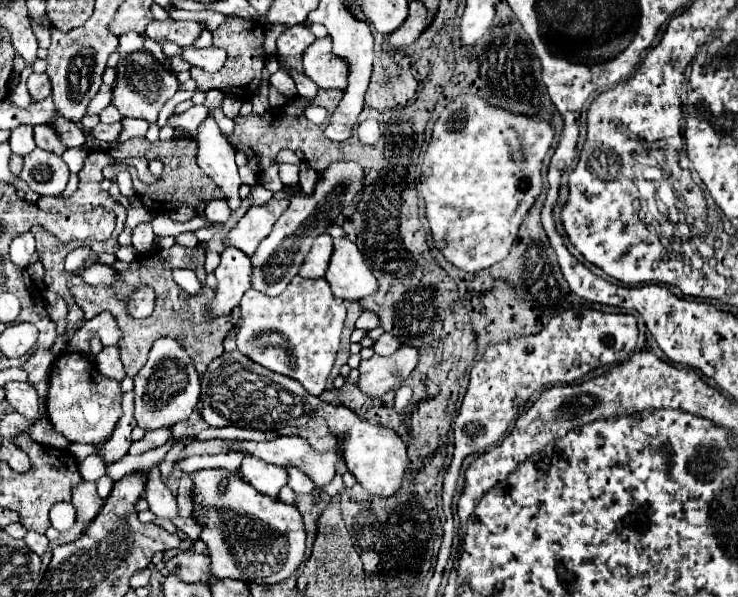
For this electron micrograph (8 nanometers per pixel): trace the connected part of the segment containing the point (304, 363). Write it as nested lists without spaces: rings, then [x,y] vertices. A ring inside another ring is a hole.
[[[299,275],[287,285],[287,289],[279,297],[267,297],[255,289],[249,289],[239,305],[241,323],[235,329],[237,333],[237,349],[247,355],[251,361],[299,381],[307,393],[321,395],[325,391],[325,383],[329,371],[333,367],[339,335],[343,331],[345,321],[345,305],[343,299],[335,297],[325,279],[301,279]],[[259,333],[281,333],[285,337],[283,347],[255,347],[255,337]]]

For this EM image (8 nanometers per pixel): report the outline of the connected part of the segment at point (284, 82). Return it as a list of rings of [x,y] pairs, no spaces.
[[[277,71],[271,75],[271,85],[275,89],[279,89],[285,97],[297,97],[297,89],[295,89],[295,83],[293,79],[285,73],[285,71]]]

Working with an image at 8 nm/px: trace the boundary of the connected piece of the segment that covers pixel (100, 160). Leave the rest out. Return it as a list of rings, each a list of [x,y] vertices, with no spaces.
[[[95,151],[95,153],[89,153],[89,157],[85,159],[85,167],[79,171],[79,187],[77,191],[65,199],[65,197],[41,197],[39,201],[39,209],[47,211],[47,213],[79,213],[79,211],[89,211],[91,207],[104,207],[107,211],[111,211],[116,215],[116,228],[111,235],[109,241],[93,241],[91,243],[91,249],[93,253],[115,253],[119,249],[119,243],[117,243],[117,237],[120,235],[124,228],[124,223],[126,220],[126,209],[123,205],[115,203],[109,199],[109,193],[101,191],[101,181],[103,181],[103,167],[107,163],[113,163],[113,159],[109,157],[109,153],[105,151]]]

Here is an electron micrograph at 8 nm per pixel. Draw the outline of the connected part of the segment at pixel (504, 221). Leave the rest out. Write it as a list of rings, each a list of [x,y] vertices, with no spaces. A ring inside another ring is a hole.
[[[457,97],[455,101],[451,101],[443,113],[437,117],[435,125],[433,125],[433,133],[431,133],[431,141],[429,141],[429,147],[423,155],[423,165],[421,165],[421,185],[419,185],[419,191],[421,191],[421,197],[425,199],[425,217],[431,225],[431,237],[433,237],[433,247],[437,251],[443,253],[443,257],[453,263],[457,269],[465,271],[465,273],[479,273],[499,261],[503,261],[507,255],[509,255],[509,249],[517,237],[517,229],[523,221],[523,217],[527,215],[529,207],[535,203],[535,199],[539,197],[541,193],[541,187],[543,187],[543,181],[541,181],[541,167],[543,167],[543,157],[545,153],[551,149],[551,141],[553,141],[553,127],[545,121],[539,121],[535,117],[525,117],[525,115],[515,115],[515,113],[509,113],[509,111],[503,111],[499,107],[493,107],[489,105],[485,99],[479,99],[479,97],[471,97],[471,103],[463,103],[463,97]]]

